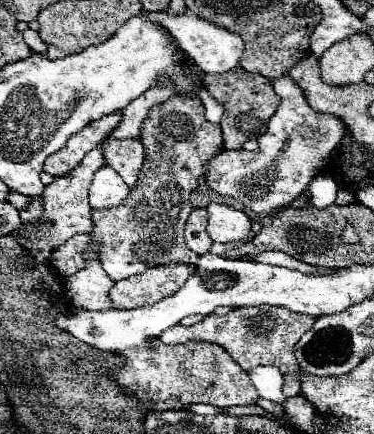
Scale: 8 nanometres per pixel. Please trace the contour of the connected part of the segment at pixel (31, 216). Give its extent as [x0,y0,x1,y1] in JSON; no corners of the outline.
[20,197,44,223]

